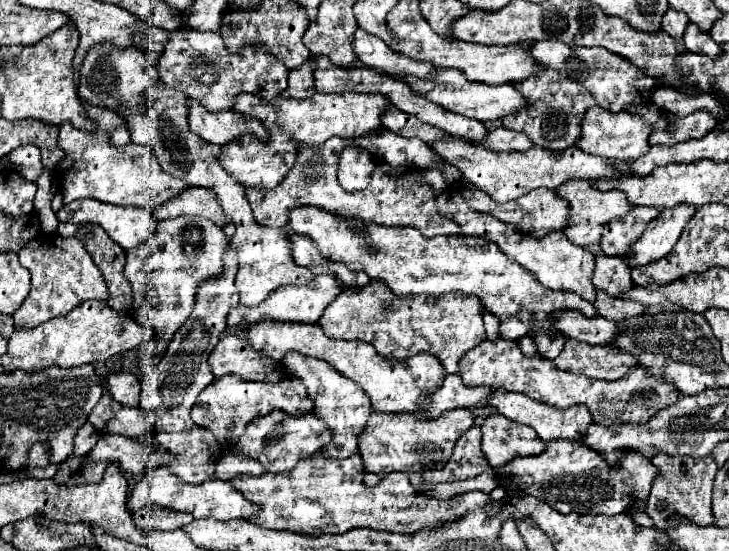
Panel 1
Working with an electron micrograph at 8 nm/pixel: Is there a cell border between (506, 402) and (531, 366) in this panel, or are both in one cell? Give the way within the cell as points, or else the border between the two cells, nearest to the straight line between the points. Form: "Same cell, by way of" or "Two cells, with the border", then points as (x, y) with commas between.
Two cells, with the border (493, 390), (505, 389), (510, 393), (523, 393), (536, 401), (542, 401), (543, 404), (551, 405), (558, 409), (569, 408)

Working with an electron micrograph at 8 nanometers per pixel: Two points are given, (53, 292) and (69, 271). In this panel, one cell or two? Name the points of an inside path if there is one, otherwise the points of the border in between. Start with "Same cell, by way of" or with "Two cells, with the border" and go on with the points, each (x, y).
Same cell, by way of (63, 283)

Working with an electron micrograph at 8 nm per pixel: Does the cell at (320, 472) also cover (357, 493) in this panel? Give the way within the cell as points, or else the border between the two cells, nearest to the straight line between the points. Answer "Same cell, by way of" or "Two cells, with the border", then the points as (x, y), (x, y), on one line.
Same cell, by way of (339, 476), (335, 489)

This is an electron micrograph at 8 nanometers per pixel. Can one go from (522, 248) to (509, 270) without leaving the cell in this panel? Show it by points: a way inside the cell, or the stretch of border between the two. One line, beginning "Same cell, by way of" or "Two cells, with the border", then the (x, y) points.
Two cells, with the border (494, 242), (502, 250), (502, 253), (505, 253), (511, 260), (522, 265), (536, 280)

